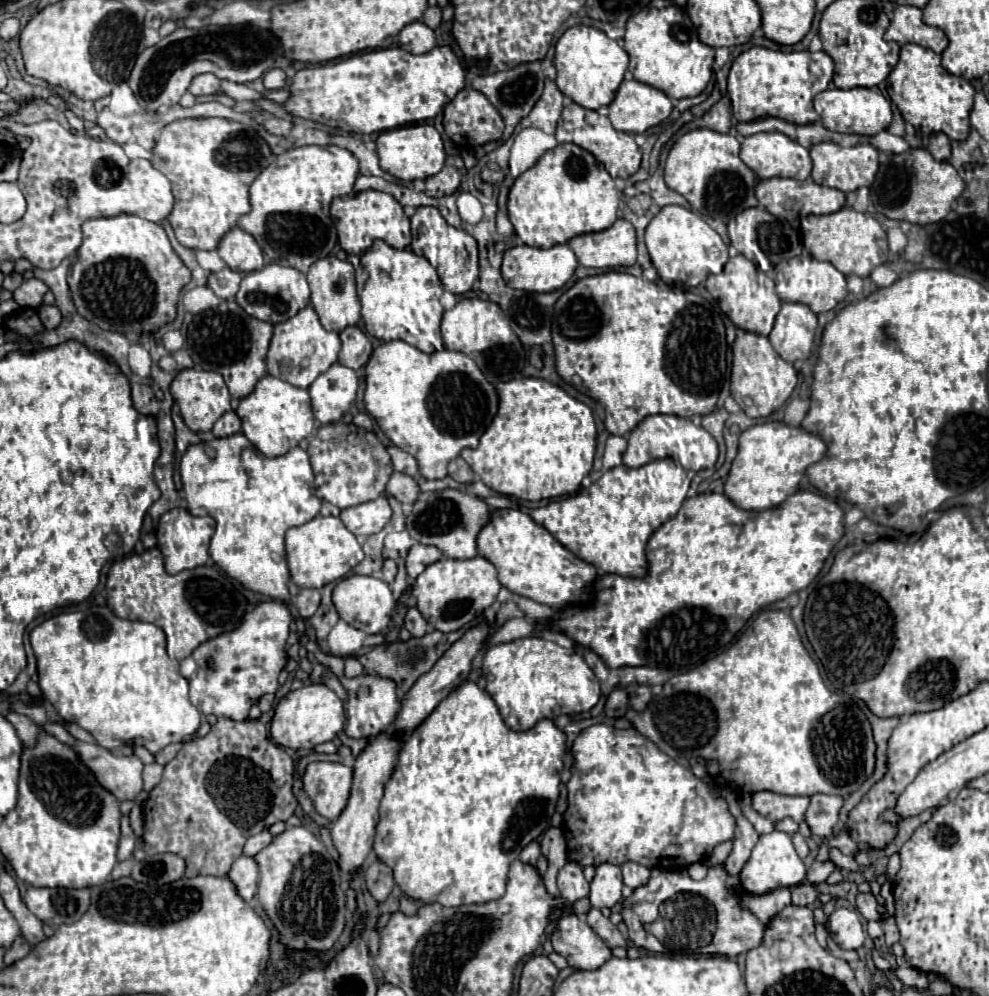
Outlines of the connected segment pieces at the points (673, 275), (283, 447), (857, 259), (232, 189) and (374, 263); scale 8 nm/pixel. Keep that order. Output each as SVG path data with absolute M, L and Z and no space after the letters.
M665 206L649 222L645 230L645 244L659 278L667 284L699 286L711 274L719 274L727 262L727 246L721 236L695 212L683 206Z
M269 374L263 376L257 382L255 390L239 402L239 408L235 412L243 422L243 434L261 454L269 458L287 454L315 430L315 416L311 410L309 392Z
M845 206L827 216L807 216L801 220L800 226L804 249L817 260L831 262L845 276L857 274L867 278L875 266L887 262L889 248L885 228L869 214Z
M205 118L171 122L169 126L165 126L165 130L161 130L157 138L157 146L153 148L153 166L157 166L157 170L161 170L173 186L175 206L167 220L171 222L177 240L191 250L217 250L221 238L237 226L239 216L251 210L249 186L257 178L261 168L271 162L271 158L273 154L265 140L239 122L229 122L223 118Z
M377 240L373 246L361 256L361 266L367 270L369 278L365 282L365 288L361 292L361 316L365 320L367 334L373 334L375 338L389 342L389 340L403 340L421 352L435 352L443 348L443 338L439 332L441 316L443 316L443 306L439 304L439 296L443 294L441 280L437 276L437 270L425 262L425 258L413 254L413 250L397 250L387 246L385 242Z

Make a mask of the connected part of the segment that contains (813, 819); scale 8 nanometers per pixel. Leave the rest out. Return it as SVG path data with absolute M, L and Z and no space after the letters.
M827 794L811 796L809 812L805 814L805 820L809 816L811 832L823 840L831 838L843 804L845 804L845 798L841 798L841 796L827 796Z

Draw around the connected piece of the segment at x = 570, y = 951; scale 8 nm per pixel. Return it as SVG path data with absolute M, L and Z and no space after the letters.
M575 914L559 918L551 934L551 944L577 970L597 970L611 958L611 948Z

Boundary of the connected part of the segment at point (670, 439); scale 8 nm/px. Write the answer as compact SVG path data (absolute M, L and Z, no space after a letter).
M655 414L647 416L631 434L629 434L629 446L623 454L623 464L629 468L639 468L651 460L657 458L675 458L681 462L685 470L705 470L713 468L717 462L717 442L715 438L701 426L695 426L687 418L679 416L667 416L667 414Z

